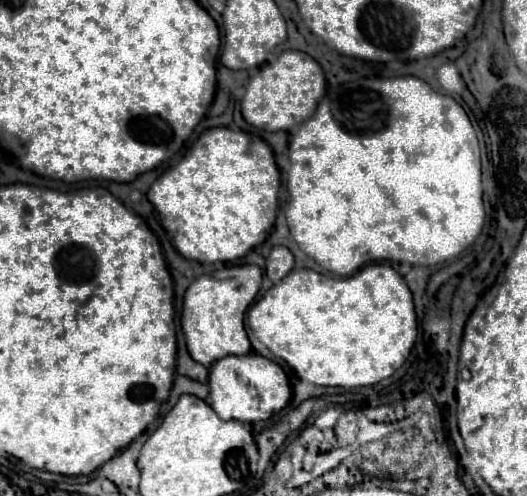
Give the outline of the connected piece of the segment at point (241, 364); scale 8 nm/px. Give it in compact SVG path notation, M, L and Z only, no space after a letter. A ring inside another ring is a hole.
M256 352L246 356L224 356L210 368L210 406L222 420L258 422L280 412L292 398L292 386L286 372L274 360Z

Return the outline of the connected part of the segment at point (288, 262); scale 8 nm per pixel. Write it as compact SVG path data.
M276 246L272 248L268 260L266 260L266 274L272 282L280 282L290 274L294 268L294 256L286 246Z

